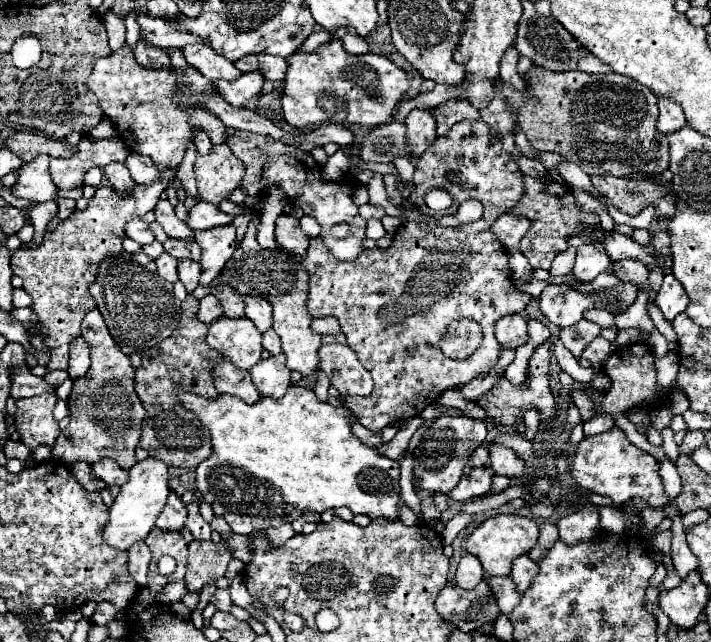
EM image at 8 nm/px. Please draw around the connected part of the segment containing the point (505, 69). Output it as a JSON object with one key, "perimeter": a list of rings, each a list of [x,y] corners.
{"perimeter":[[[510,49],[506,55],[504,55],[504,61],[500,63],[500,79],[504,85],[508,87],[514,87],[516,91],[526,91],[526,85],[524,81],[520,79],[518,71],[516,71],[516,61],[518,61],[518,51],[516,49]]]}

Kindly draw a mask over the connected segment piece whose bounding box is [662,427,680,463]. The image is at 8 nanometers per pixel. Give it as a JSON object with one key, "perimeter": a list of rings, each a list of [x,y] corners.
{"perimeter":[[[664,427],[664,429],[662,429],[662,437],[664,437],[664,443],[662,443],[664,453],[666,453],[666,455],[670,457],[670,461],[674,463],[676,457],[680,455],[680,453],[678,453],[678,445],[676,445],[676,441],[674,441],[674,431],[672,431],[670,427]]]}

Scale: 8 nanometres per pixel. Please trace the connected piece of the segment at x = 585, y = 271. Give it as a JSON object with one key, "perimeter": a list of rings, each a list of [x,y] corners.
{"perimeter":[[[582,245],[578,247],[572,275],[582,283],[590,283],[592,279],[596,279],[596,275],[606,271],[608,267],[610,267],[610,257],[606,255],[606,251],[598,251],[592,245]]]}

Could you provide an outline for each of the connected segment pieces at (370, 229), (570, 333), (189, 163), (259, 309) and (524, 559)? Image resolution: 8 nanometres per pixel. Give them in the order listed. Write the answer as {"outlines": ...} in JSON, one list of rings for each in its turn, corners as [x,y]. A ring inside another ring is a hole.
{"outlines":[[[[368,219],[368,225],[366,225],[366,237],[368,239],[382,239],[386,235],[386,231],[384,231],[384,227],[382,227],[382,223],[380,223],[380,219]]],[[[580,319],[576,325],[572,327],[562,327],[560,329],[560,341],[564,343],[564,347],[576,357],[580,359],[580,353],[584,349],[584,345],[588,345],[588,341],[592,341],[592,337],[600,335],[600,325],[588,321],[588,319]]],[[[190,145],[188,153],[184,155],[184,161],[178,167],[178,173],[180,173],[180,181],[182,181],[182,187],[184,187],[186,195],[196,199],[196,203],[198,203],[200,197],[198,197],[198,189],[196,189],[196,181],[194,181],[194,169],[192,169],[194,161],[196,161],[196,147]]],[[[240,295],[246,305],[246,317],[256,325],[260,333],[272,327],[272,307],[264,297],[258,295]]],[[[528,555],[516,557],[512,561],[510,577],[516,583],[516,589],[520,589],[520,593],[524,593],[524,589],[528,589],[528,583],[532,581],[532,577],[536,577],[536,563]]]]}

